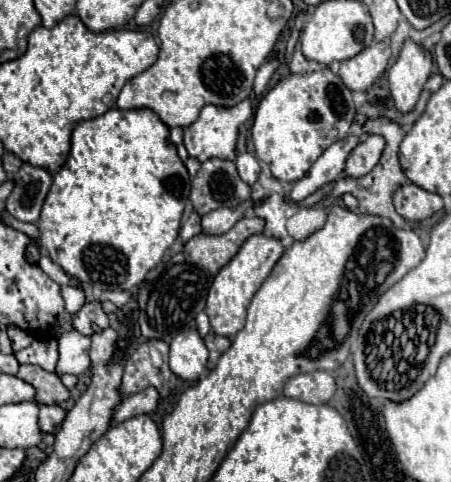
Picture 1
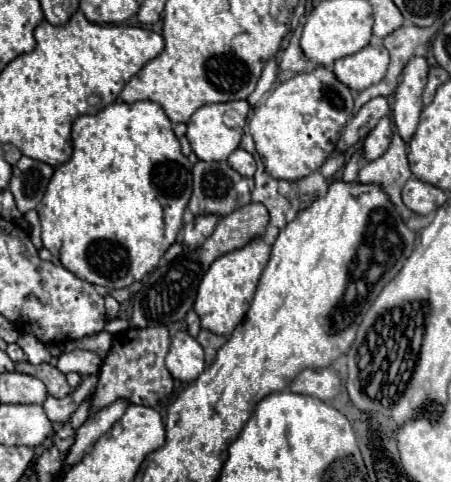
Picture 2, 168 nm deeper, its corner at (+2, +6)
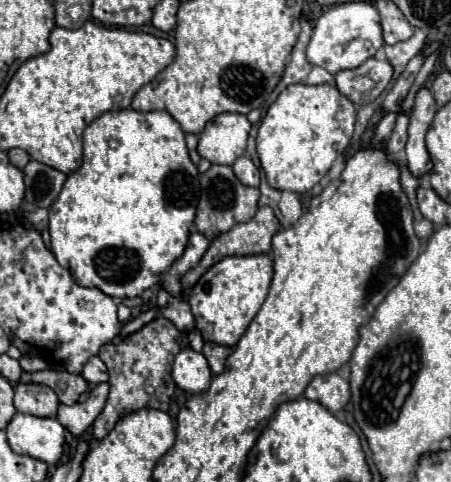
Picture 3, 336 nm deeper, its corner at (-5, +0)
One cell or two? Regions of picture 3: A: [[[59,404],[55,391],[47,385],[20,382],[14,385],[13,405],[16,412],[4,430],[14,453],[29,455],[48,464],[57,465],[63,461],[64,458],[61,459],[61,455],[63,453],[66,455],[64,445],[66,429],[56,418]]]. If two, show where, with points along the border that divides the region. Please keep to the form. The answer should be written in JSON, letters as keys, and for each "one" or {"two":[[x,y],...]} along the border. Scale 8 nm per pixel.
{"A":{"two":[[16,412],[25,412],[36,416],[53,416],[55,418]]}}

